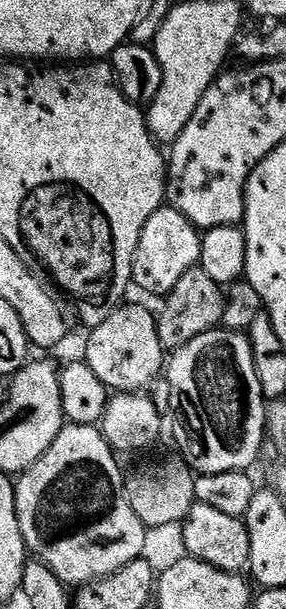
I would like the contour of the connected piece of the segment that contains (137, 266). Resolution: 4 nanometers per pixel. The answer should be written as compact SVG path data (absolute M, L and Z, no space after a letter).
M162 205L145 224L139 241L139 251L131 265L131 276L134 285L140 286L147 294L160 294L166 296L171 289L185 276L185 272L199 266L201 244L203 239L200 231L188 218L181 216L169 205Z

